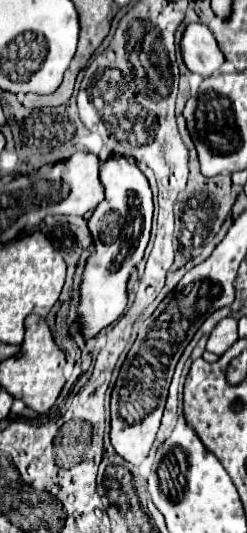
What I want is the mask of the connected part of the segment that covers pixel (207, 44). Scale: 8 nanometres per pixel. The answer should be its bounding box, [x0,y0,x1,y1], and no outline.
[180,23,224,77]

